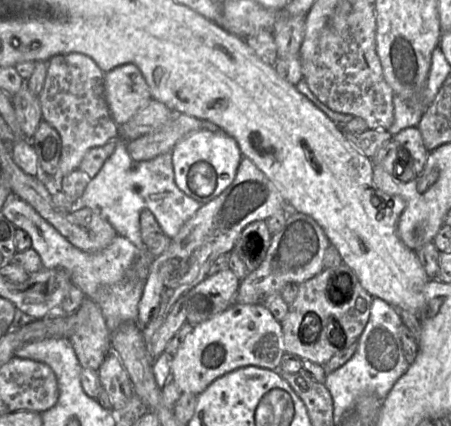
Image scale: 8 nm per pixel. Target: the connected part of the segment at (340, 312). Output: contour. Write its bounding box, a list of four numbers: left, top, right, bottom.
[280,263,372,366]

